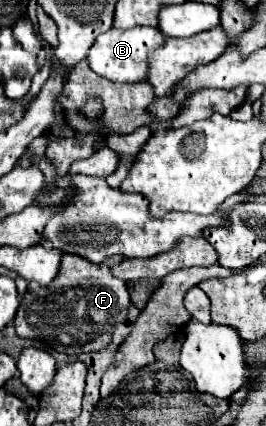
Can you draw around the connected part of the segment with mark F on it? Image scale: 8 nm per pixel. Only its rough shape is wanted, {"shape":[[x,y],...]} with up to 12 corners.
{"shape":[[63,254],[29,284],[17,336],[63,354],[101,352],[127,322],[127,282]]}

